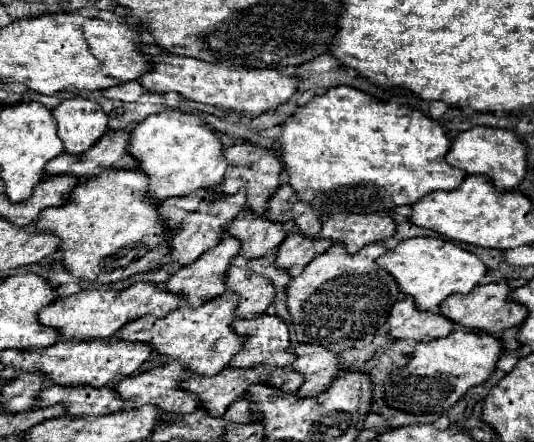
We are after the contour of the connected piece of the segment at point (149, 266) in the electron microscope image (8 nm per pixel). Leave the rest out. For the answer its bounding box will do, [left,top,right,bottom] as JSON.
[36,170,170,284]

